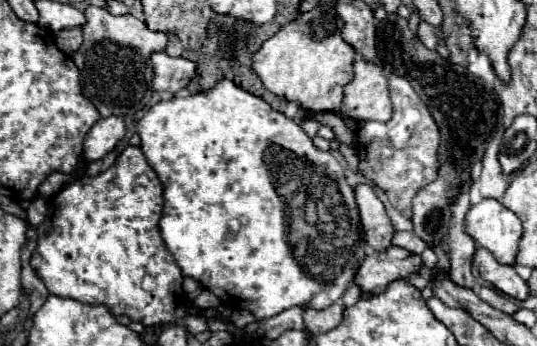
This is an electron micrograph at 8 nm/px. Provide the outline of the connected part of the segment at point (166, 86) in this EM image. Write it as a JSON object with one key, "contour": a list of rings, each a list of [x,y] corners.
{"contour":[[[164,51],[152,55],[154,65],[154,81],[152,87],[156,91],[178,93],[188,87],[192,77],[196,75],[196,63],[184,57],[170,57]]]}

